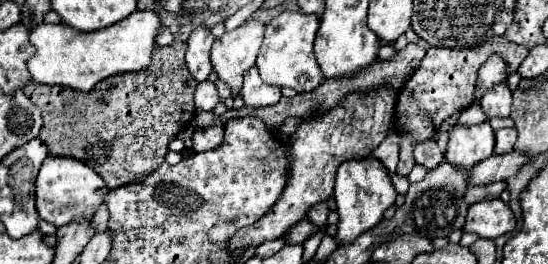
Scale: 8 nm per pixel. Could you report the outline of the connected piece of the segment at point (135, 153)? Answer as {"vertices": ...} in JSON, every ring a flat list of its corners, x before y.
{"vertices":[[173,41,167,47,157,47,147,71,113,75,87,93,59,85,35,85,31,101,41,109,43,115,39,139,47,145,49,155,83,161,103,177,109,189,127,185,131,181,141,181,145,175,151,175,165,161,169,143,183,131,185,125,195,119,193,93,199,81,195,81,195,77,191,77,189,69,185,67,185,51,187,45,183,41]]}

